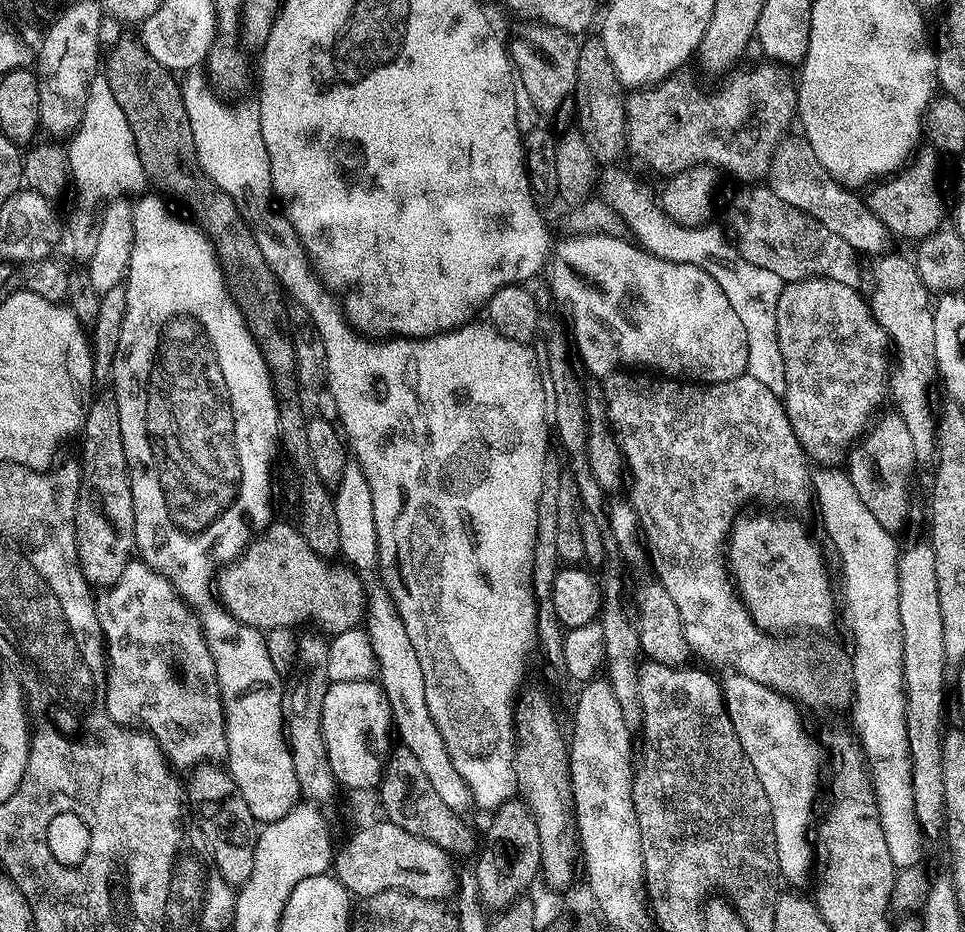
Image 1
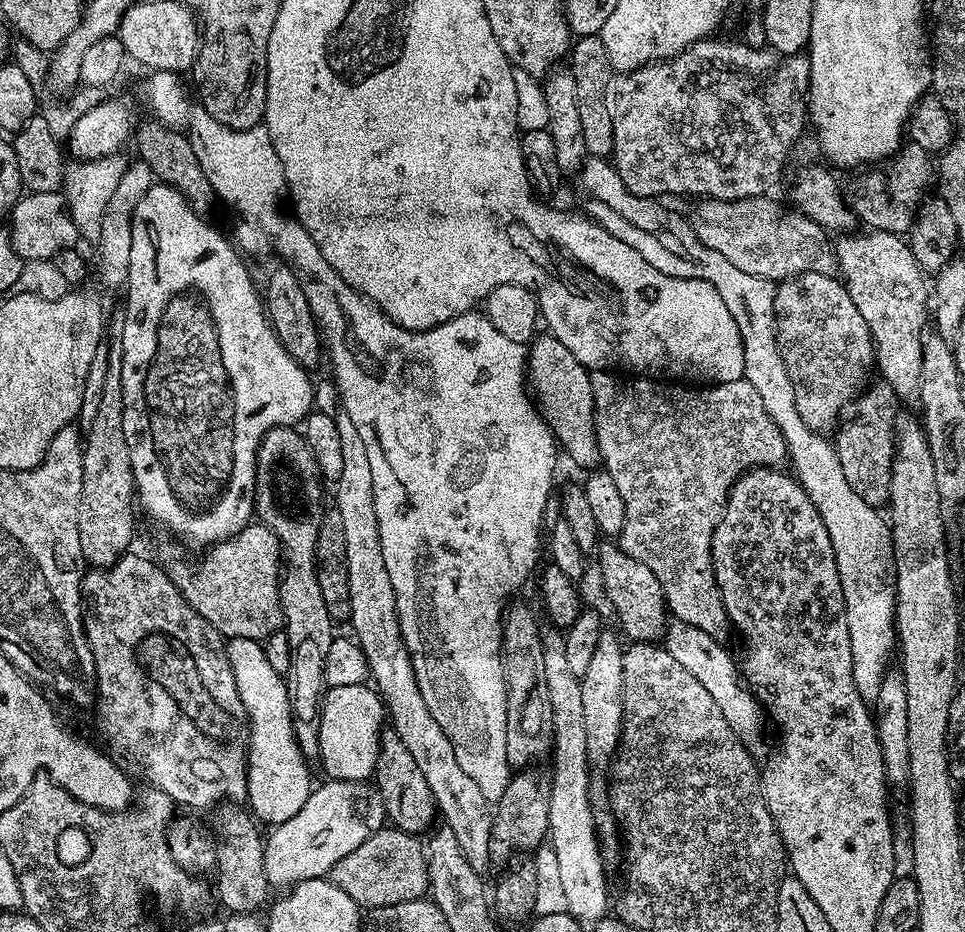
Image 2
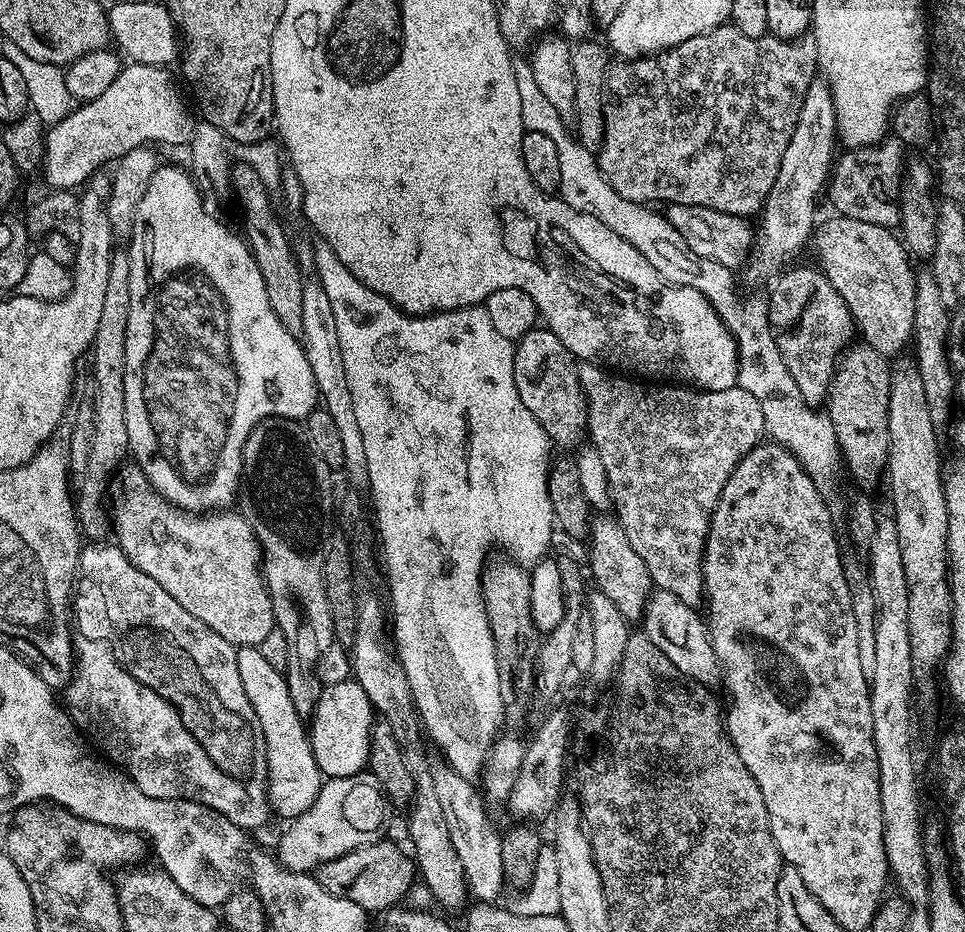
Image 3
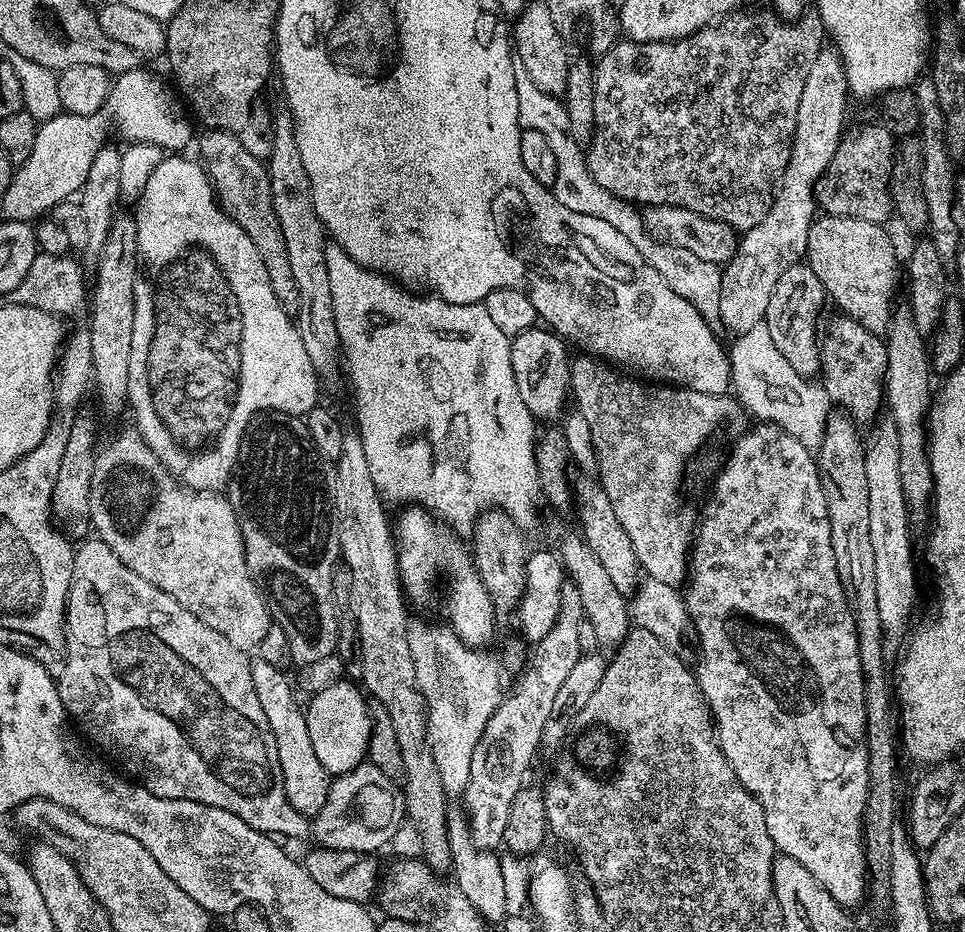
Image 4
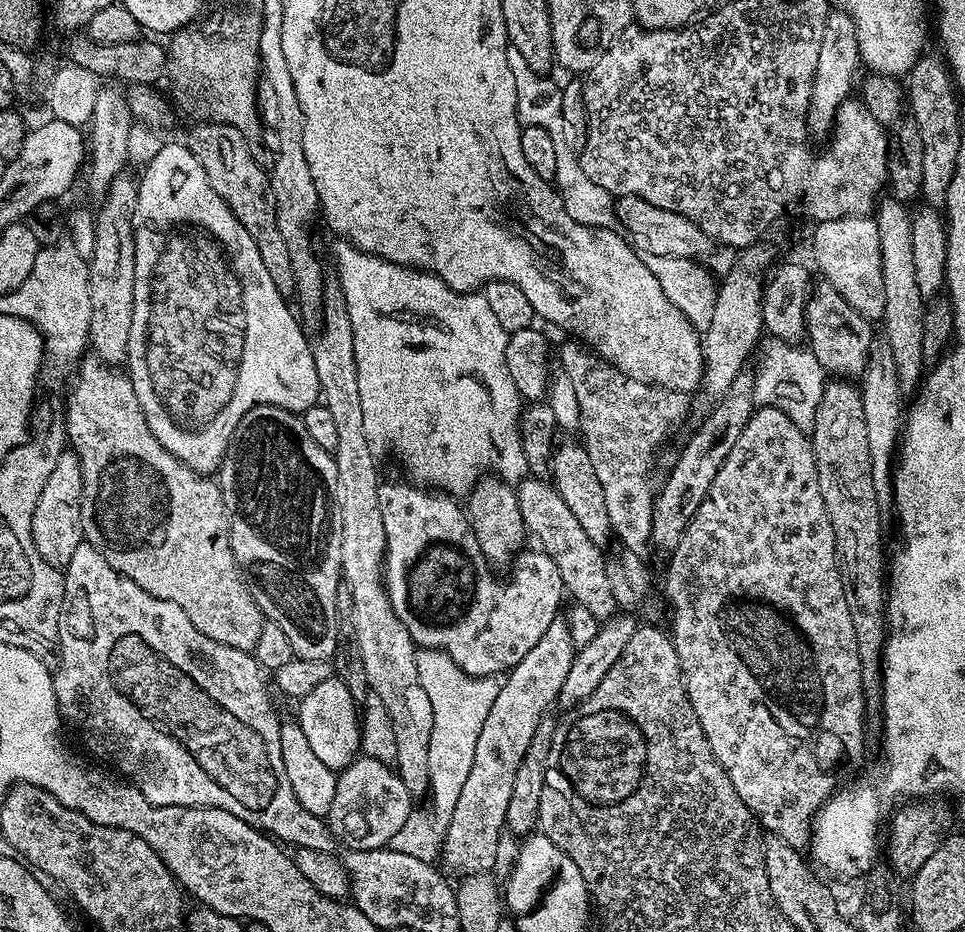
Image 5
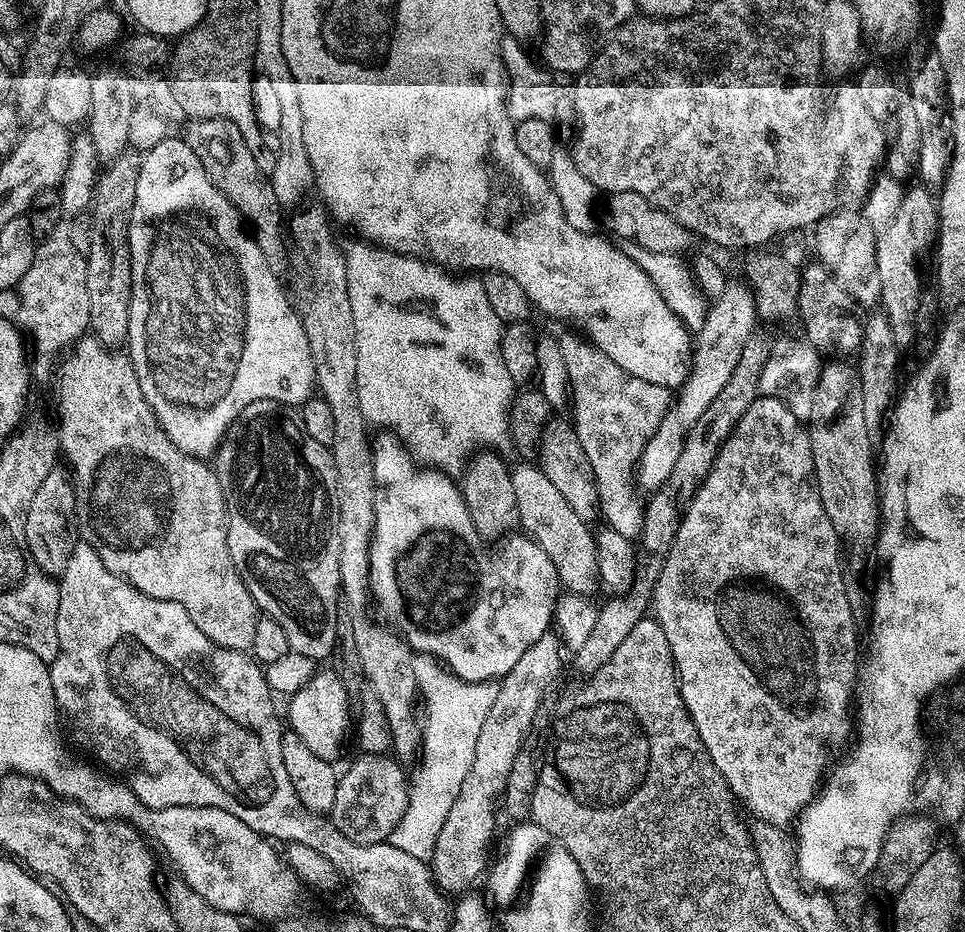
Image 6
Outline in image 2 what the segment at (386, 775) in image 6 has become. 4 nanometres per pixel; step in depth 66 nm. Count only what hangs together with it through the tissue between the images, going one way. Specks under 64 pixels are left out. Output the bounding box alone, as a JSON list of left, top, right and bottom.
[264,780,385,890]

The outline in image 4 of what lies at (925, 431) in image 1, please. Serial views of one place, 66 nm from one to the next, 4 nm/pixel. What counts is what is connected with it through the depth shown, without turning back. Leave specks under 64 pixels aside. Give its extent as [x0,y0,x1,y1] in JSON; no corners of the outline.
[806,215,902,334]

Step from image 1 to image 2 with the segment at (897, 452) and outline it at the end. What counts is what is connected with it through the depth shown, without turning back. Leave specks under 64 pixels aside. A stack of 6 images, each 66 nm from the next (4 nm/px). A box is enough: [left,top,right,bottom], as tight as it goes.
[834,378,902,505]

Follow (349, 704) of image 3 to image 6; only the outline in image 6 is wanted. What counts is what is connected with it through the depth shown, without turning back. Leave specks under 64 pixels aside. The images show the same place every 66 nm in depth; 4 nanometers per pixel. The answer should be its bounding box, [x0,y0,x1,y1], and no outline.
[287,670,350,762]

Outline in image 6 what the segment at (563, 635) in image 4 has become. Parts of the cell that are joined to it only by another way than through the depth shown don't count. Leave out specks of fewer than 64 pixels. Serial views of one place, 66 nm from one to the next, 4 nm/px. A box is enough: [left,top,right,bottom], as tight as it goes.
[430,634,562,894]

